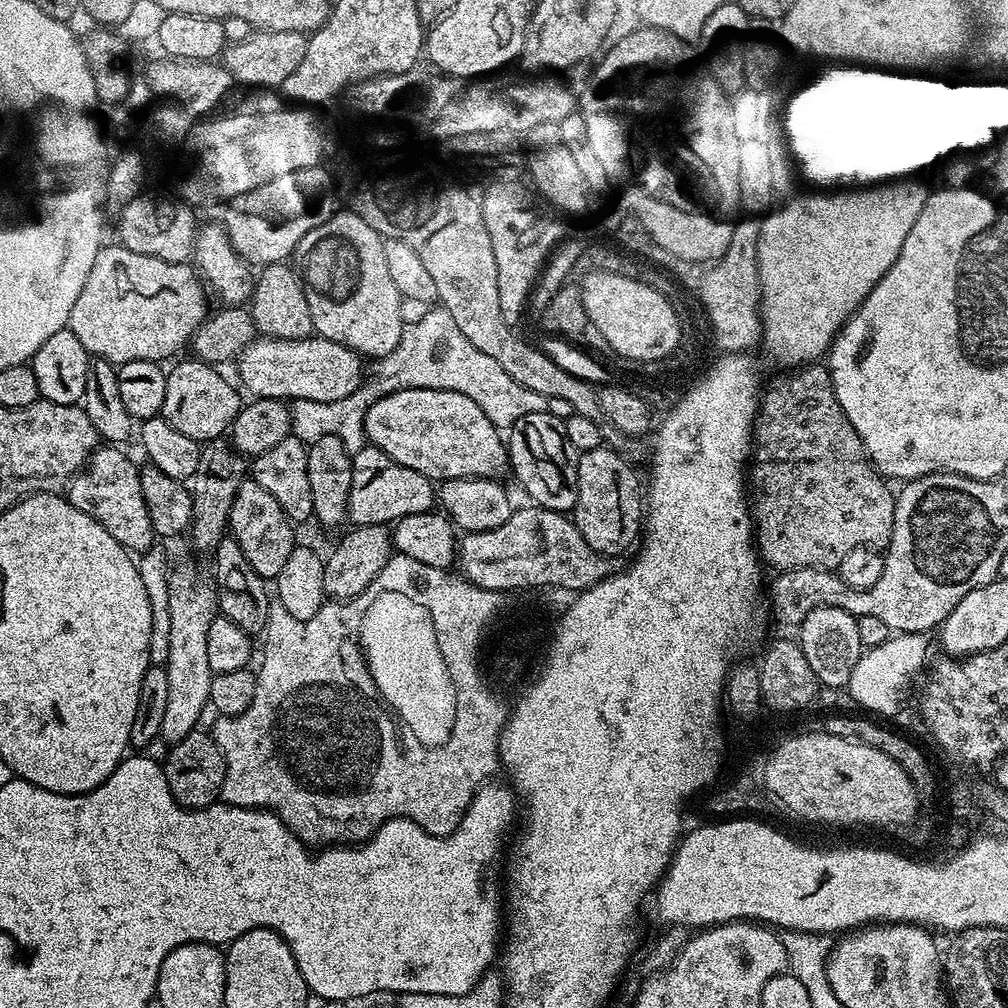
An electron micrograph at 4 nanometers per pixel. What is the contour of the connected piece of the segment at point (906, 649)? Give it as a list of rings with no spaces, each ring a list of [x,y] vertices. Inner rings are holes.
[[[902,632],[889,635],[888,641],[882,646],[867,649],[854,666],[854,674],[850,674],[846,692],[877,717],[898,715],[900,707],[907,702],[908,695],[912,692],[912,683],[921,679],[929,663],[928,639],[929,637],[922,632]]]

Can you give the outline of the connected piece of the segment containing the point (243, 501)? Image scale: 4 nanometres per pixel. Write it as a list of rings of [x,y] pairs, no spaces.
[[[245,478],[238,486],[238,494],[234,498],[234,506],[228,515],[227,531],[238,542],[238,546],[242,546],[242,554],[246,554],[246,562],[250,562],[250,566],[254,566],[254,570],[259,574],[265,582],[275,581],[278,574],[282,574],[282,565],[285,564],[286,558],[290,558],[290,550],[298,547],[296,540],[296,532],[293,521],[289,520],[287,514],[282,510],[282,506],[278,506],[277,500],[271,496],[262,486],[258,486],[258,482],[251,478]]]

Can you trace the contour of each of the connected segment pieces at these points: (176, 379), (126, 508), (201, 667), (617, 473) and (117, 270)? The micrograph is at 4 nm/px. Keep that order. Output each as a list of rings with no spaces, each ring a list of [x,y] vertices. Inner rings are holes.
[[[187,358],[188,360],[177,359],[171,369],[166,372],[166,398],[162,398],[162,406],[160,407],[160,417],[166,422],[170,422],[170,426],[174,426],[174,430],[178,430],[182,434],[186,434],[186,438],[194,438],[201,442],[210,440],[219,440],[231,429],[234,418],[239,414],[242,407],[242,399],[236,393],[237,385],[227,380],[223,376],[219,367],[206,364],[195,358]]]
[[[97,447],[88,463],[72,477],[66,489],[66,499],[78,510],[82,510],[82,514],[94,518],[94,522],[98,522],[102,526],[102,530],[106,530],[106,534],[110,534],[110,538],[118,541],[122,547],[128,549],[129,553],[143,554],[154,542],[150,510],[146,510],[146,498],[142,498],[140,468],[132,465],[131,458],[119,447]]]
[[[180,568],[168,578],[170,586],[170,634],[168,635],[168,681],[170,691],[166,697],[166,715],[162,717],[159,739],[171,746],[182,742],[186,734],[197,731],[200,715],[209,707],[208,695],[213,673],[206,655],[206,630],[218,615],[216,589],[211,583],[196,577],[192,568]]]
[[[608,447],[579,453],[576,462],[578,498],[570,516],[582,538],[586,538],[594,550],[609,558],[617,558],[632,543],[637,543],[646,516],[646,500],[642,495],[642,480],[636,477],[635,470]]]
[[[119,243],[101,247],[94,266],[90,266],[90,278],[70,310],[68,329],[86,346],[89,357],[108,360],[119,366],[135,360],[164,362],[167,356],[175,357],[180,347],[187,345],[198,330],[198,326],[210,315],[209,293],[191,263],[175,264],[162,262],[162,258],[150,258],[146,254],[134,254],[120,247]]]

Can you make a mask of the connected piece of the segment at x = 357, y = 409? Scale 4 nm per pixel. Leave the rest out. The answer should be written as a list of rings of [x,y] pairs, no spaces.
[[[432,306],[425,316],[409,323],[404,329],[402,338],[396,349],[379,361],[376,373],[365,379],[360,387],[360,396],[352,400],[352,444],[365,447],[364,416],[368,407],[379,396],[389,396],[399,388],[433,388],[434,390],[454,390],[458,394],[466,394],[473,402],[482,406],[482,414],[490,418],[497,428],[511,428],[522,414],[534,414],[548,410],[548,397],[534,394],[534,390],[526,390],[494,358],[489,358],[478,350],[478,346],[470,346],[462,335],[462,330],[454,326],[454,318],[448,316],[448,311],[442,306]]]

